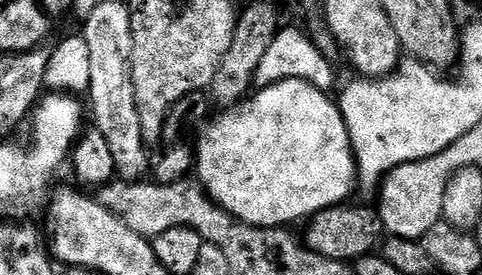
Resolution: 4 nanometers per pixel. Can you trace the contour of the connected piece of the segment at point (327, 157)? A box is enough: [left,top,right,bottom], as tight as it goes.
[195,79,358,229]

